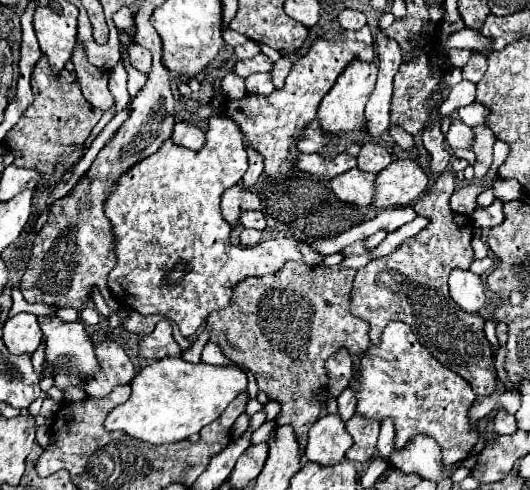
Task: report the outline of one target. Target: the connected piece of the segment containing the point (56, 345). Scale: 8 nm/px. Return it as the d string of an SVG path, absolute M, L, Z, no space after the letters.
M39 316L39 326L43 330L43 336L47 338L47 360L57 366L59 374L53 378L55 386L65 392L69 386L83 388L83 374L93 374L99 370L99 362L95 358L95 346L89 340L89 334L81 322L63 322L57 316Z

